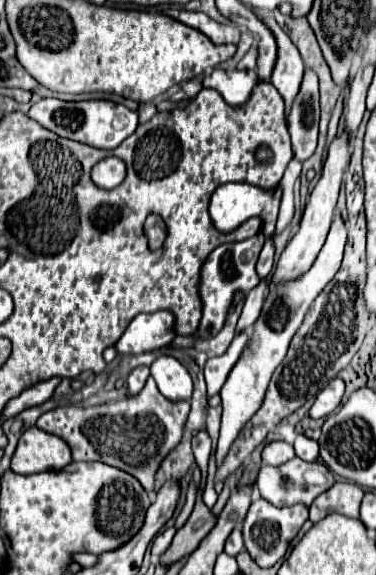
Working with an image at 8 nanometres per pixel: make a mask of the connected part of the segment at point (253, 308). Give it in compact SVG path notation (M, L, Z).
M261 279L261 283L251 293L247 293L247 299L245 299L239 323L237 323L237 333L247 331L247 329L251 329L255 325L255 321L257 321L257 317L261 313L261 305L265 301L265 295L267 295L267 281Z

